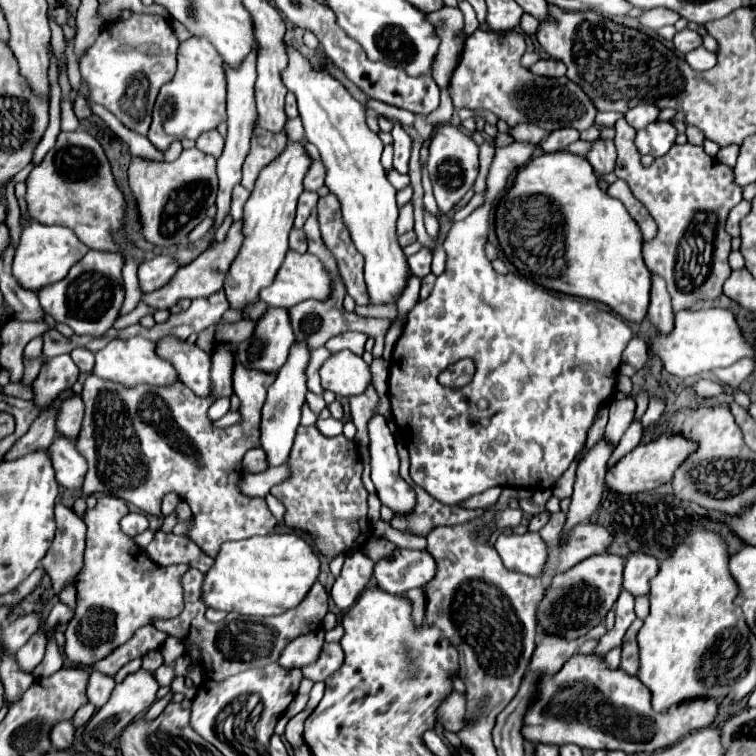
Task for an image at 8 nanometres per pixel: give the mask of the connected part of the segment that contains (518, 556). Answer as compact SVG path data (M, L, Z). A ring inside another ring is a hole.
M500 534L494 548L498 548L498 554L508 570L528 576L542 576L548 562L548 546L540 534Z

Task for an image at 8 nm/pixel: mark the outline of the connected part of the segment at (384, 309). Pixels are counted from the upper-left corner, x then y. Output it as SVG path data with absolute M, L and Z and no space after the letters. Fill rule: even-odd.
M395 304L356 306L354 312L358 316L370 318L389 318L394 321L397 315Z

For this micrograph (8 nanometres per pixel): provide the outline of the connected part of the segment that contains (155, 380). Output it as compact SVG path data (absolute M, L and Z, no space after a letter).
M134 336L128 340L112 340L108 342L102 350L96 354L96 364L94 364L94 374L104 380L114 380L124 386L136 386L136 384L154 384L154 386L166 386L178 380L176 370L170 366L170 362L162 360L154 352L154 342Z

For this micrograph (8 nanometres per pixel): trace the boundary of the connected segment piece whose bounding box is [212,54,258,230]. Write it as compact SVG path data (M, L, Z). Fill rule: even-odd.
M250 54L240 66L240 70L228 70L226 72L228 80L228 136L226 136L226 146L222 156L218 158L216 164L216 174L220 180L220 190L218 190L218 200L216 200L216 218L214 218L214 230L220 228L224 218L230 212L230 202L232 202L232 188L242 182L242 162L250 150L250 138L252 138L252 128L256 122L256 104L254 104L254 80L256 80L256 56Z

